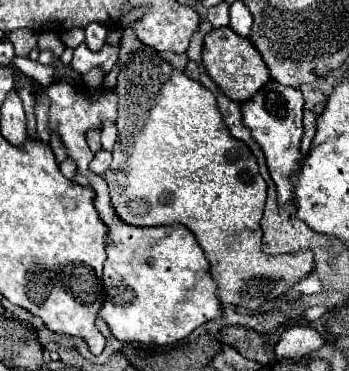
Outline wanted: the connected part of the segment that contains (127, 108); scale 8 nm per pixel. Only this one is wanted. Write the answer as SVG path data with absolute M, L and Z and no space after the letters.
M130 25L124 28L120 42L120 64L122 70L116 84L120 94L116 120L118 140L104 178L108 182L110 202L122 222L132 226L184 224L190 228L210 262L210 274L218 284L218 298L222 304L254 310L308 276L314 268L310 250L286 256L268 256L260 250L260 218L266 200L266 182L258 172L250 148L242 140L236 140L226 128L212 92L166 64L154 48L140 44Z

